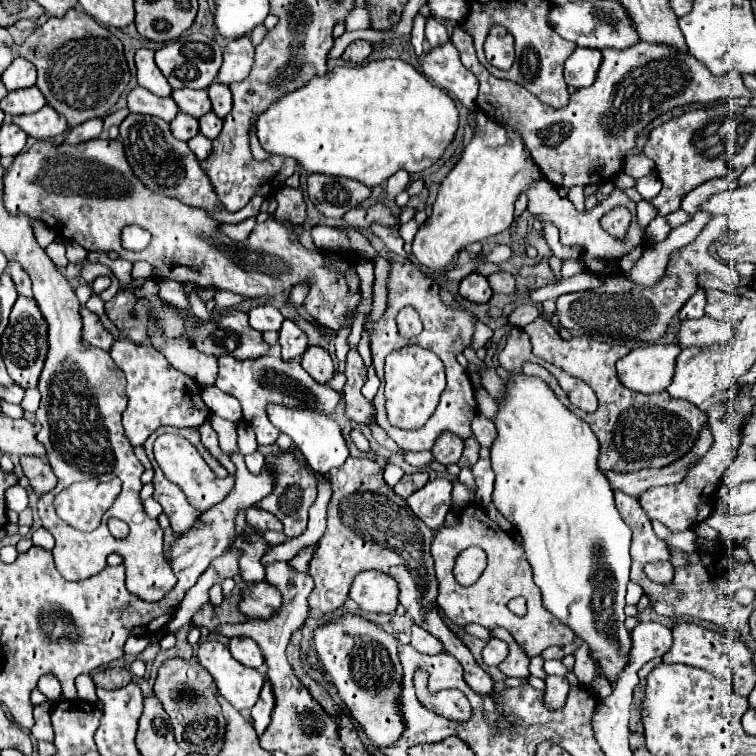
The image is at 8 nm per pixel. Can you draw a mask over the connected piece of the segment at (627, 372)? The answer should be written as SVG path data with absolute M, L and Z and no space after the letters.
M646 345L632 349L616 363L618 379L624 387L638 393L658 393L672 383L678 345Z

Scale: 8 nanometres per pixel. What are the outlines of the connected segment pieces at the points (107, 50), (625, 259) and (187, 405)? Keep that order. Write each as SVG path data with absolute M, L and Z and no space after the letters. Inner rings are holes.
M70 9L62 19L50 17L20 45L20 55L34 63L38 71L38 89L42 91L46 103L52 109L66 115L70 127L76 127L92 117L104 117L116 105L116 101L120 99L120 95L126 91L130 83L130 69L120 39L104 25L94 21L90 15L78 9Z
M544 179L536 181L536 185L532 185L532 189L526 191L526 195L528 195L528 211L534 217L540 217L540 219L550 221L552 225L556 225L558 231L560 231L560 243L582 247L582 257L580 259L582 259L582 265L586 267L586 271L590 271L590 273L604 273L608 267L610 269L620 269L620 271L630 271L634 261L644 251L644 229L636 223L634 201L628 199L628 195L622 189L616 189L608 199L604 199L596 207L592 207L588 211L582 211L582 213L576 211L576 207L570 203L570 199L560 199L560 195L556 193L556 187L552 183L544 181ZM616 205L626 205L632 213L632 223L630 223L628 233L624 235L624 239L612 237L600 225L600 217Z
M118 339L114 341L110 355L116 361L116 365L122 369L128 381L128 387L126 387L128 407L122 415L122 425L124 425L126 437L130 439L134 447L144 445L144 441L152 435L152 431L156 431L162 425L200 427L202 423L208 421L210 409L206 407L204 401L194 399L196 385L192 381L188 383L188 377L184 373L180 373L178 369L172 369L166 357L160 351L152 349L152 345L134 345L128 339L122 339L122 341Z

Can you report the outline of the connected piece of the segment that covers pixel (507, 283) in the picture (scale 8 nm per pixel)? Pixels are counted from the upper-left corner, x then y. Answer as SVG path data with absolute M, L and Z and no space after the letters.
M498 271L498 273L492 273L488 275L488 283L492 287L494 293L502 293L502 295L516 295L518 287L516 287L516 279L506 273L506 271Z

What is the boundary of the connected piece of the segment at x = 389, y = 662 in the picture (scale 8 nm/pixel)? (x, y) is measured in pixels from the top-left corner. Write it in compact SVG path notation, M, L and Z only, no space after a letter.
M342 615L314 631L314 649L330 681L336 685L340 699L348 705L368 739L378 745L398 741L404 731L404 721L398 711L402 665L396 657L396 647L398 639L394 635L356 615Z

